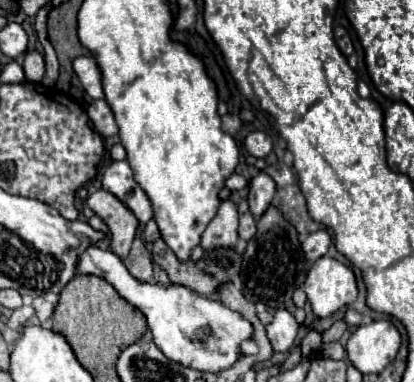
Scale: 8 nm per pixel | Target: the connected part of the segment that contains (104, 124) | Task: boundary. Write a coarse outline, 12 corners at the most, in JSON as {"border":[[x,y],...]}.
{"border":[[106,100],[86,108],[94,128],[104,138],[118,132]]}

